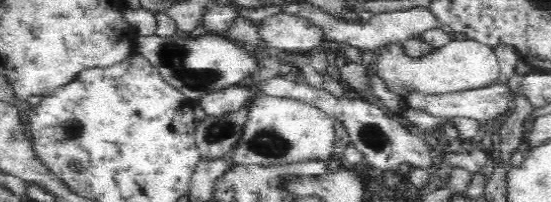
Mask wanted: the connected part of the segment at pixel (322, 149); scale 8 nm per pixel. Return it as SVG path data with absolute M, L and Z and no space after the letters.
M258 93L252 101L240 142L229 156L234 158L234 164L272 166L320 161L331 165L335 121L332 116L313 104L294 98L278 98Z

